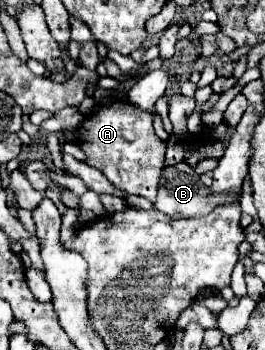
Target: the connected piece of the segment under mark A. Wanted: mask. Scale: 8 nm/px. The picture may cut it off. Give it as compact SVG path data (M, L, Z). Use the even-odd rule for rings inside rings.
M110 99L98 105L94 113L84 119L84 123L78 127L76 143L80 143L82 151L86 153L86 163L100 169L112 185L124 189L130 195L156 201L166 145L156 137L150 113L128 101Z

